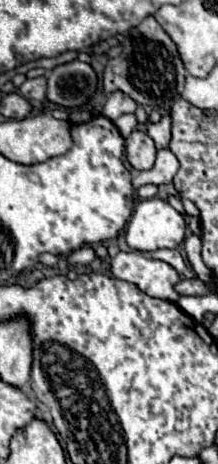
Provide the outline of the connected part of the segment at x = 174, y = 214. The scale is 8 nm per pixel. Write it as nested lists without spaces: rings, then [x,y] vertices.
[[[152,197],[136,205],[126,227],[126,243],[138,251],[178,249],[184,231],[184,217],[168,201]]]

